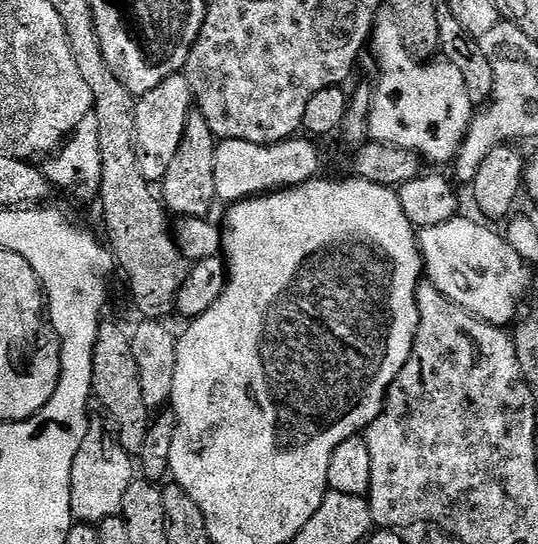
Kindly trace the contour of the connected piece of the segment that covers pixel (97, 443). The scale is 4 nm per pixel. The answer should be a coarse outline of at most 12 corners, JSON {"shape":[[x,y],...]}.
{"shape":[[107,432],[79,440],[70,508],[79,524],[121,514],[133,458]]}

